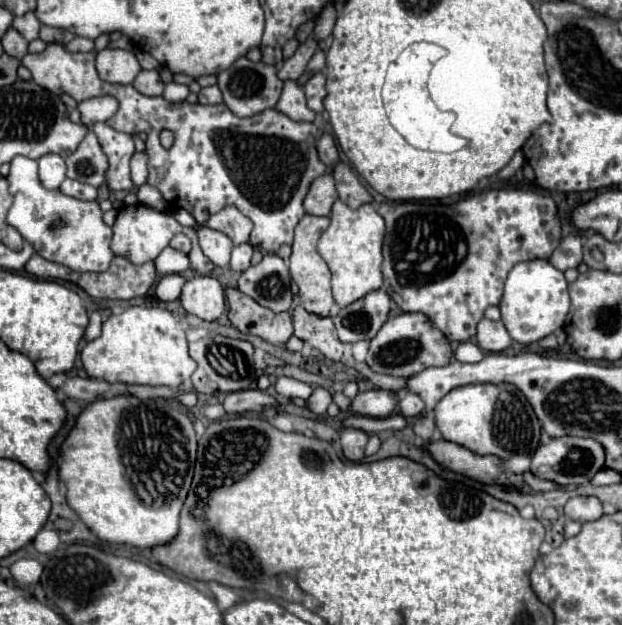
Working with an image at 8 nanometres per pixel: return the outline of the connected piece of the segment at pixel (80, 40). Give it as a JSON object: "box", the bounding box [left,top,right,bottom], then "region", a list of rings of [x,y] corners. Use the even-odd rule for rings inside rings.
{"box":[66,37,94,51],"region":[[[74,37],[66,47],[70,51],[94,51],[94,41],[86,37]]]}

